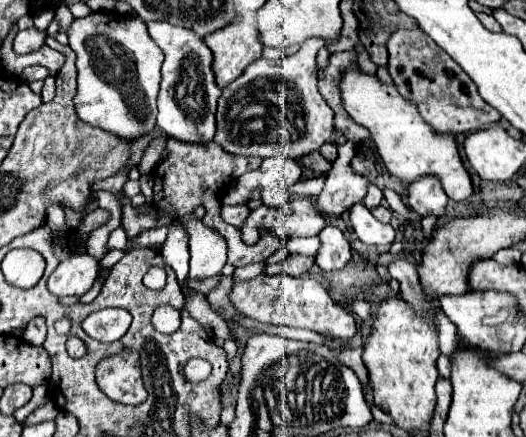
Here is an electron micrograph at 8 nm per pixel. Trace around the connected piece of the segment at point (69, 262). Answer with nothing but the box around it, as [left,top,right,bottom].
[48,253,98,297]

